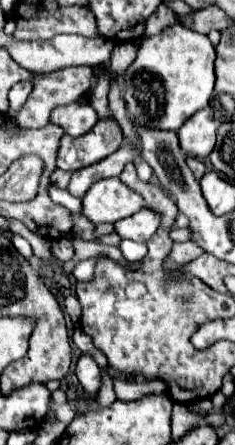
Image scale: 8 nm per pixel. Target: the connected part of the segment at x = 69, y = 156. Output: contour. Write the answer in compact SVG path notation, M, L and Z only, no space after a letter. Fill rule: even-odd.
M102 118L96 122L96 126L78 138L62 136L60 150L58 150L58 168L74 172L84 166L96 164L102 158L110 156L122 146L122 130L116 124L116 120Z

